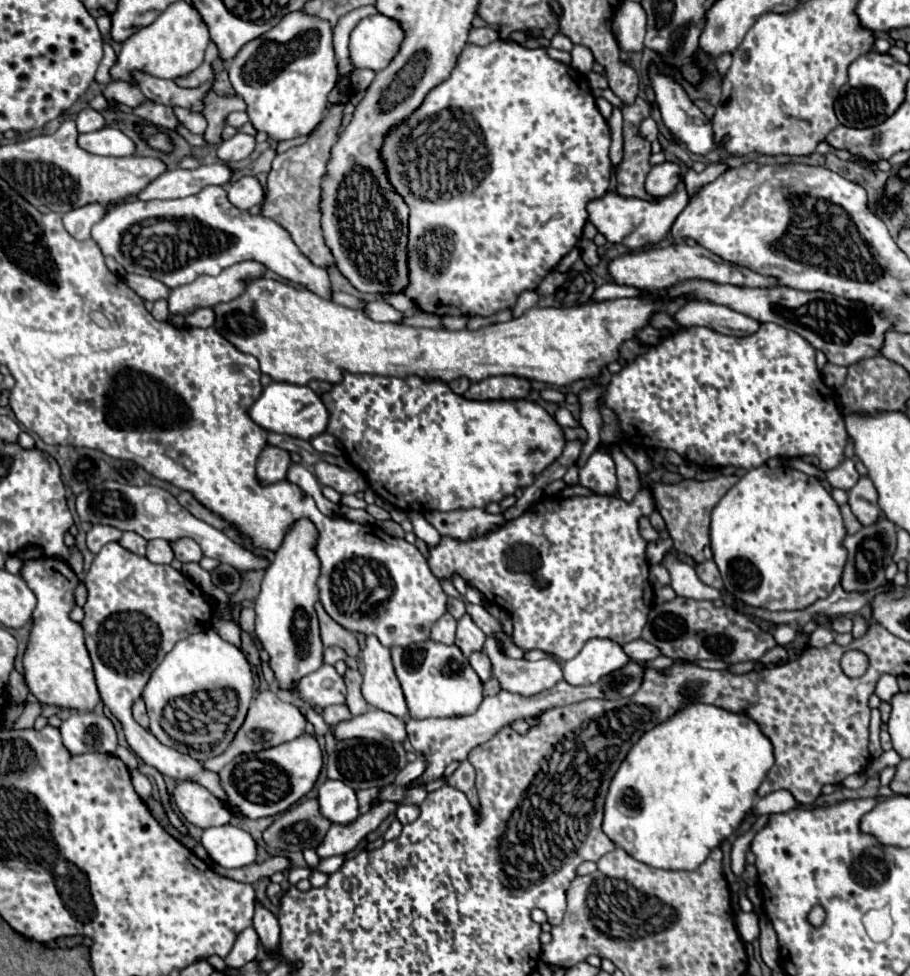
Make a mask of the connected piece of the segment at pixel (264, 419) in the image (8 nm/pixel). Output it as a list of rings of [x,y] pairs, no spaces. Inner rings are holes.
[[[270,383],[262,391],[262,395],[252,403],[252,407],[248,409],[248,415],[254,423],[258,423],[266,431],[298,437],[304,441],[324,433],[328,423],[328,411],[322,405],[320,397],[310,387],[292,385],[292,383]]]

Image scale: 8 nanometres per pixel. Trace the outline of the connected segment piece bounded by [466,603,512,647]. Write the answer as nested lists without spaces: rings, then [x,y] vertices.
[[[466,603],[466,611],[472,615],[472,619],[476,621],[476,625],[478,625],[488,637],[500,639],[500,641],[498,641],[500,647],[512,639],[508,633],[502,631],[502,623],[500,623],[498,619],[494,619],[482,605],[470,605],[470,603]]]

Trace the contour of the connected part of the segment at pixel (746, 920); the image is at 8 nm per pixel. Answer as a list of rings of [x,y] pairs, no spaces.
[[[738,913],[736,915],[736,927],[744,941],[754,941],[758,937],[758,933],[760,933],[758,917],[760,917],[760,913]]]

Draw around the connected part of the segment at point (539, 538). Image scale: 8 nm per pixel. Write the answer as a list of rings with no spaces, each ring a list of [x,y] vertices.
[[[648,489],[638,491],[630,503],[620,497],[600,495],[546,497],[518,519],[504,523],[484,537],[466,543],[442,537],[440,545],[430,549],[428,565],[438,579],[450,579],[452,573],[458,573],[466,583],[482,591],[482,595],[492,593],[494,603],[512,615],[514,643],[522,649],[542,649],[568,661],[592,637],[606,637],[626,645],[640,637],[654,599],[648,583],[646,541],[638,531],[640,517],[648,517],[656,509],[652,501]]]

